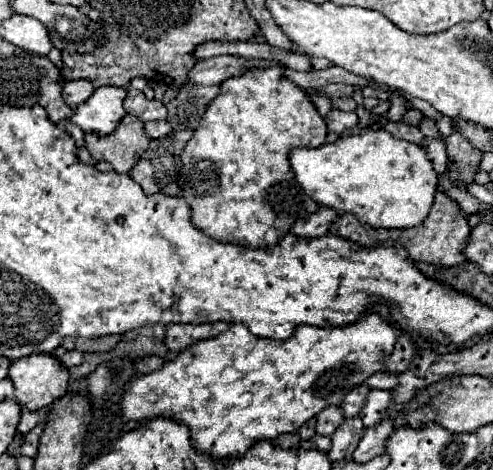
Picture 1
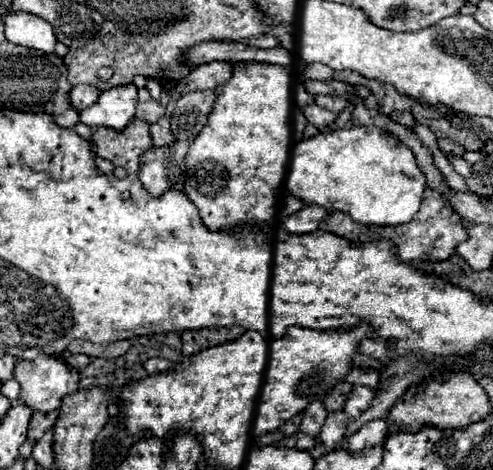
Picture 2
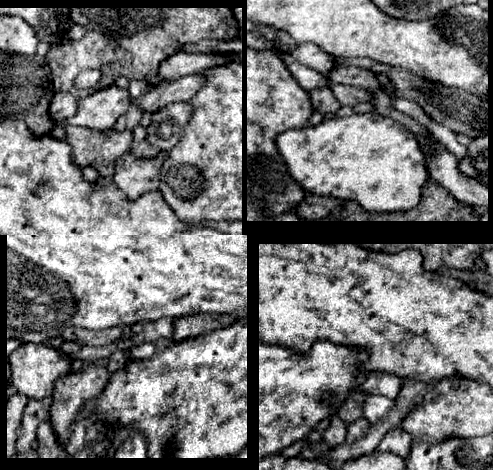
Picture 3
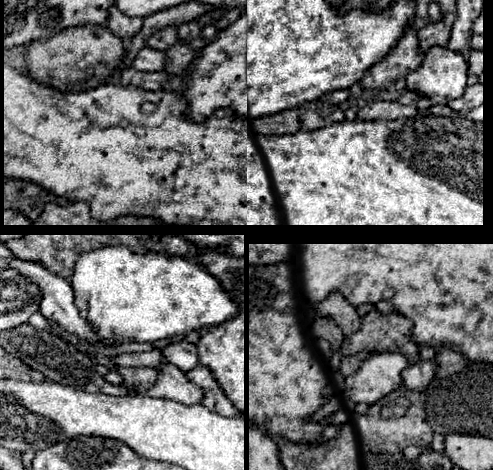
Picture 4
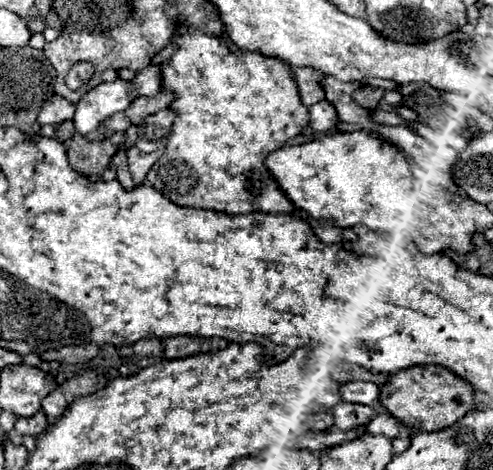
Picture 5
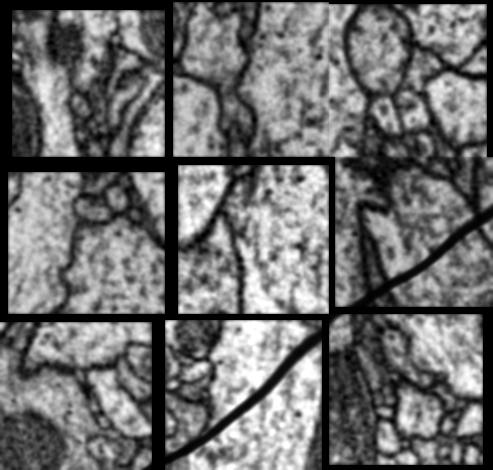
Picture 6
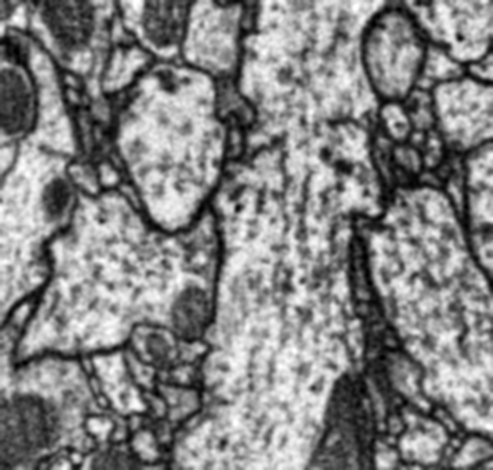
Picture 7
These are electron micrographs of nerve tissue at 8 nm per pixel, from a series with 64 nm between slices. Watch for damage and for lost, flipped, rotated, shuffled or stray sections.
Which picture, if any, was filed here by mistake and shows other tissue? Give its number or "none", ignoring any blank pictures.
none

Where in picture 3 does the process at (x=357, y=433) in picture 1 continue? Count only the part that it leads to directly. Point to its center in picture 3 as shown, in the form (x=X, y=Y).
(x=358, y=428)

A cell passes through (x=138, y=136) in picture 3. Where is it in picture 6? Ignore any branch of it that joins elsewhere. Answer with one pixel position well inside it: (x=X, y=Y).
(x=193, y=369)

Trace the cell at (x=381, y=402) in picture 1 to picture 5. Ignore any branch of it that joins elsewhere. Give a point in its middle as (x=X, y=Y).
(x=363, y=393)

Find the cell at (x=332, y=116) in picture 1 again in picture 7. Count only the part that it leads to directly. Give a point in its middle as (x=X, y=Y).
(x=110, y=177)

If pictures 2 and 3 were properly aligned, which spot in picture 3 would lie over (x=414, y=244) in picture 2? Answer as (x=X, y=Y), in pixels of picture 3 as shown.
(x=437, y=254)

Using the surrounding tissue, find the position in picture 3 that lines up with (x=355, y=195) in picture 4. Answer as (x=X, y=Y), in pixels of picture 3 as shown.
(x=118, y=253)

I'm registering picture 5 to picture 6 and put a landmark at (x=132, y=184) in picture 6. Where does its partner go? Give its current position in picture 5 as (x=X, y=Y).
(x=334, y=130)

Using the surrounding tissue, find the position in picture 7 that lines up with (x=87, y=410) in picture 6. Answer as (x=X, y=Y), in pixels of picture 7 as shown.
(x=86, y=384)

